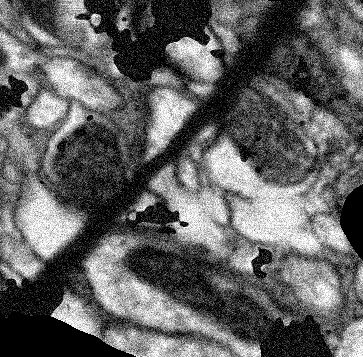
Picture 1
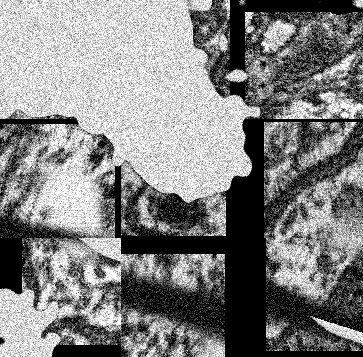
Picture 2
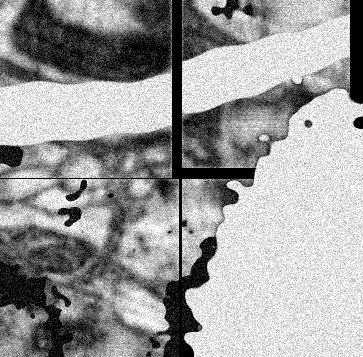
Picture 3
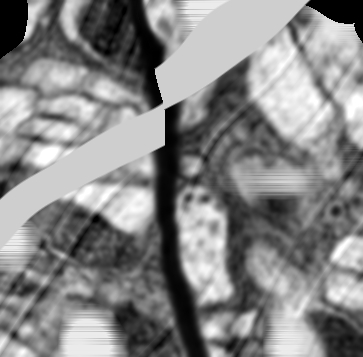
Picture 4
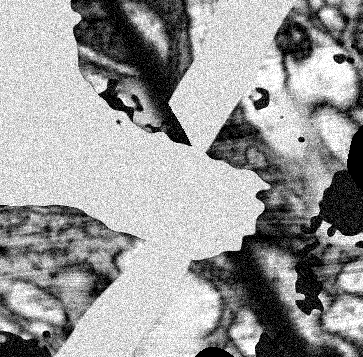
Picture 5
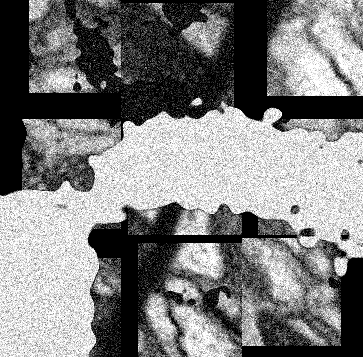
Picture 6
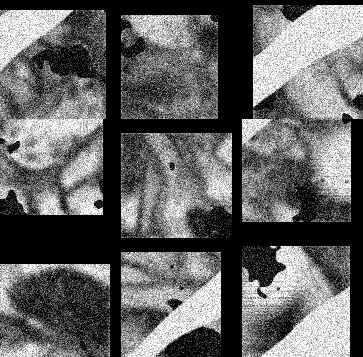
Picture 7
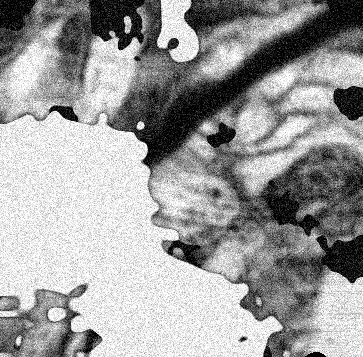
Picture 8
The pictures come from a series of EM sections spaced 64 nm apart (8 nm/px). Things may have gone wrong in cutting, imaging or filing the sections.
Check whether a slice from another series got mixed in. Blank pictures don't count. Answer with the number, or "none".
2

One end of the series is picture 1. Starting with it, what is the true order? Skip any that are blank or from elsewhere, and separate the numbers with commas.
1, 6, 7, 4, 5, 8, 3

